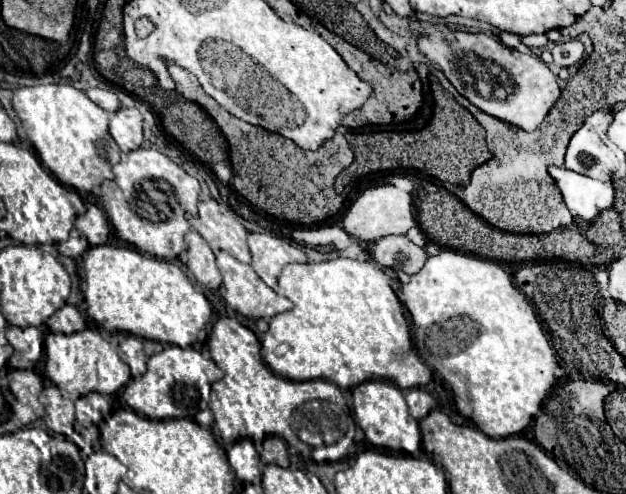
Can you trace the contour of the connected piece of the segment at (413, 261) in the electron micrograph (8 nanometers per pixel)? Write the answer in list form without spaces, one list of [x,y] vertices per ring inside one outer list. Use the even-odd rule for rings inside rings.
[[[386,235],[374,243],[374,261],[382,267],[400,269],[408,275],[414,275],[422,269],[428,259],[426,251],[414,245],[406,235]]]

